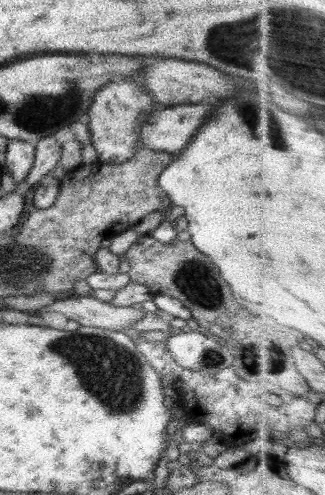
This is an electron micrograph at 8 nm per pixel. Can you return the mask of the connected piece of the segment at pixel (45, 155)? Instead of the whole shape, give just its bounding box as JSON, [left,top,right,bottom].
[25,137,62,187]

